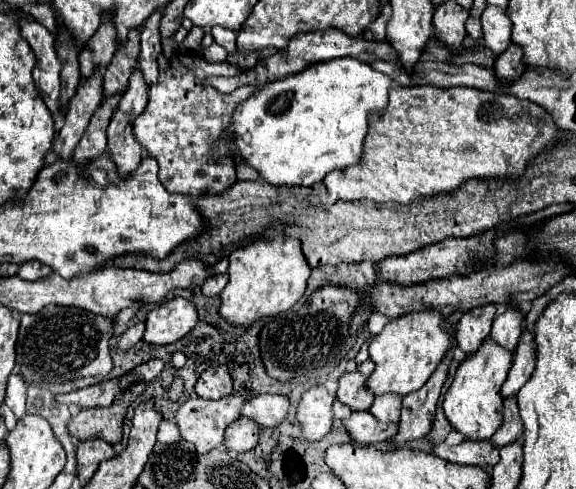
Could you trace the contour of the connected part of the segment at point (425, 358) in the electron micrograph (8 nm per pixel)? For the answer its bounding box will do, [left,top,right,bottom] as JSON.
[366,311,450,423]

